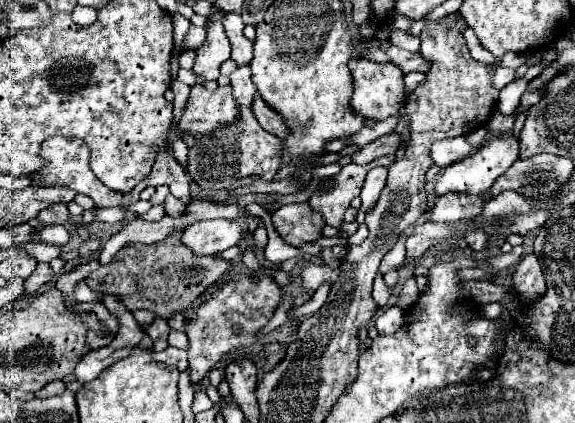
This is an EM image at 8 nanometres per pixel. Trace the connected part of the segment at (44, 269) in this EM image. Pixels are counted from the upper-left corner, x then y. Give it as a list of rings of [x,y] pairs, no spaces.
[[[37,262],[37,268],[33,270],[33,274],[25,280],[25,292],[23,294],[35,294],[43,284],[49,284],[53,280],[53,270],[49,264],[45,262]]]

